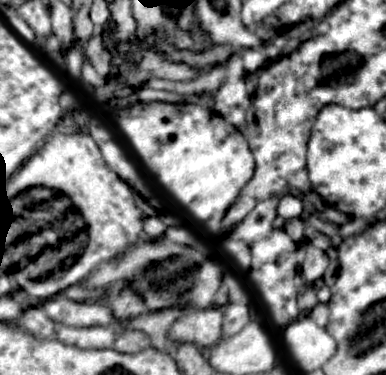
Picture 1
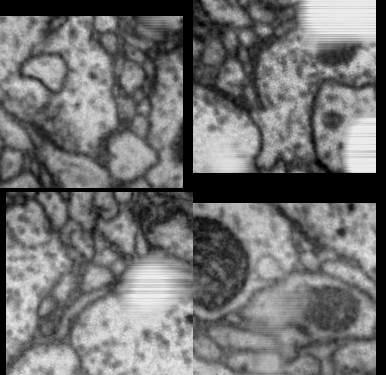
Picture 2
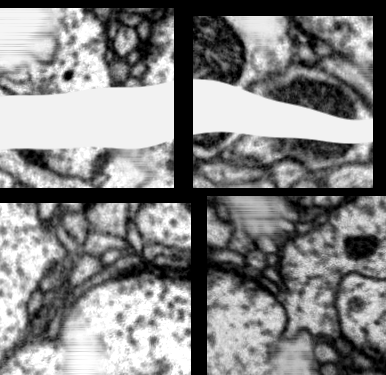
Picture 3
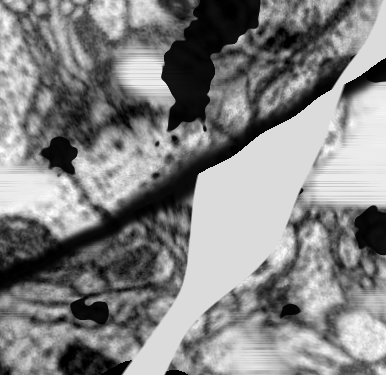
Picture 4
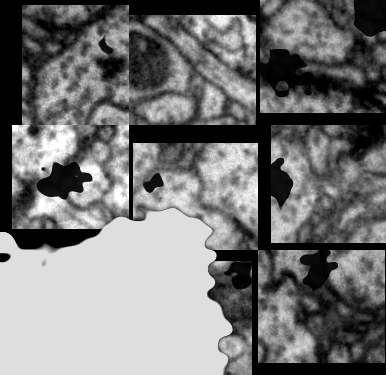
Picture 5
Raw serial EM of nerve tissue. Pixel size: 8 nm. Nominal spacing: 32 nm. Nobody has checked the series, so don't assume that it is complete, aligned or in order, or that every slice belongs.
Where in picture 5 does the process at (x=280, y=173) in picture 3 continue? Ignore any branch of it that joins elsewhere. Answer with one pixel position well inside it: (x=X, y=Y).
(x=229, y=346)

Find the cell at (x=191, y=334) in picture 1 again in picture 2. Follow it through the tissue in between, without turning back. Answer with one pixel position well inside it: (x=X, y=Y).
(x=369, y=357)

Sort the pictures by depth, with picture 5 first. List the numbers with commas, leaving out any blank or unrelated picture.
5, 3, 2, 1, 4

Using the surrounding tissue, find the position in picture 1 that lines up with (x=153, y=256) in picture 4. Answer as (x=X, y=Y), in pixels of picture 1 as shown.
(x=199, y=264)

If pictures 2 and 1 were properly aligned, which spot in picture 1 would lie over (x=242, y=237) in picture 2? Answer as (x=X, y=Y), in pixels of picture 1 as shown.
(x=84, y=204)

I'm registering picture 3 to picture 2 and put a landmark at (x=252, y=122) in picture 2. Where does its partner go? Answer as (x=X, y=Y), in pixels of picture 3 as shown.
(x=277, y=303)

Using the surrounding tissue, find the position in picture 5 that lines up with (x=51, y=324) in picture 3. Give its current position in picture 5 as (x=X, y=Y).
(x=185, y=154)

